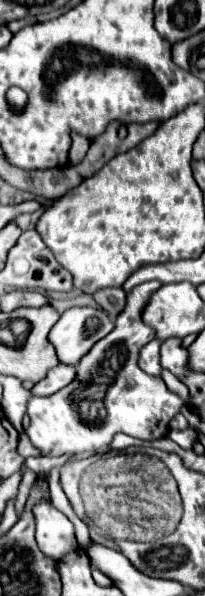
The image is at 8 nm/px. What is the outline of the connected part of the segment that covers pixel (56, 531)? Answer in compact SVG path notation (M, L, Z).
M39 500L33 508L31 508L33 516L35 516L35 538L39 544L39 550L53 560L59 560L65 554L77 550L77 541L75 532L73 532L73 524L71 520L57 510L55 506L51 506L49 500Z

